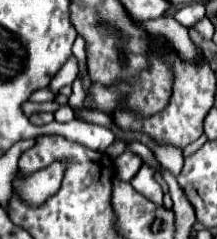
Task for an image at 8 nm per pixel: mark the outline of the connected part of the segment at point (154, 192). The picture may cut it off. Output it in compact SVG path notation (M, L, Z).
M142 163L140 171L132 177L130 185L132 185L138 193L148 195L148 199L150 199L150 201L154 201L154 203L158 205L158 203L162 203L162 195L164 195L164 193L162 193L162 187L156 183L154 173L156 173L156 169L154 169L154 167L150 167L150 165Z

